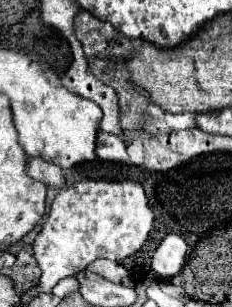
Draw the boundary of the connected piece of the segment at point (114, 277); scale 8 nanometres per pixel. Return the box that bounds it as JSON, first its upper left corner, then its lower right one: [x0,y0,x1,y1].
[87,258,129,284]

